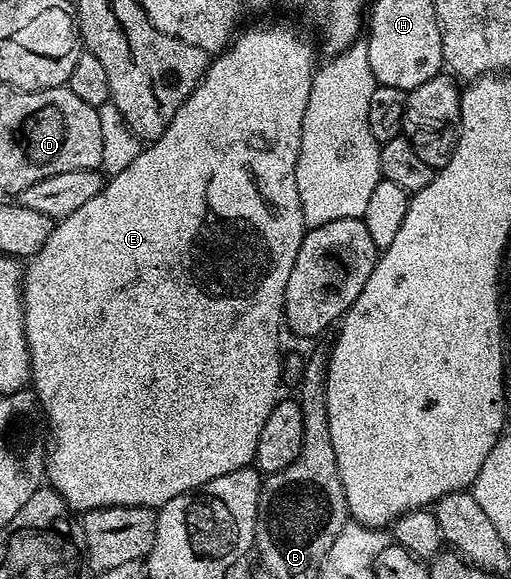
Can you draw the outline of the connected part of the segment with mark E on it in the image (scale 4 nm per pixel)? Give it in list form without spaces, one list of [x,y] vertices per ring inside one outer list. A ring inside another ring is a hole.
[[[254,26],[251,30],[246,30],[237,35],[230,45],[211,61],[206,74],[200,80],[200,84],[180,104],[176,116],[164,128],[162,135],[155,142],[143,145],[142,150],[124,168],[124,172],[113,175],[103,185],[102,190],[88,204],[76,208],[72,216],[61,219],[55,225],[52,236],[44,240],[44,248],[36,252],[33,258],[25,263],[22,276],[22,311],[24,312],[24,332],[26,333],[26,343],[30,349],[30,381],[32,389],[38,395],[38,404],[42,408],[44,422],[48,430],[48,453],[46,456],[46,478],[49,485],[57,490],[66,499],[66,505],[74,512],[85,512],[104,508],[105,506],[149,506],[151,508],[161,508],[181,494],[189,494],[192,490],[199,490],[204,484],[216,480],[220,476],[228,476],[228,472],[247,469],[254,461],[256,444],[260,440],[260,432],[264,428],[268,415],[272,413],[274,403],[279,401],[280,387],[282,386],[281,368],[283,351],[278,351],[278,329],[283,329],[284,296],[288,288],[288,276],[292,276],[292,264],[296,264],[296,252],[300,252],[300,244],[304,240],[307,232],[304,212],[300,208],[300,192],[296,188],[296,160],[300,152],[300,132],[304,124],[304,108],[308,108],[308,92],[312,88],[316,61],[314,62],[314,46],[298,30],[293,30],[290,26]]]

